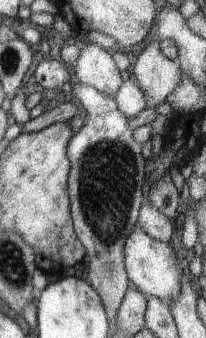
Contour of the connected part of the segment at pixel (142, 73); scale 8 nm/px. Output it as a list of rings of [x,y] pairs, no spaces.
[[[154,38],[145,46],[132,68],[146,108],[155,108],[162,103],[178,86],[182,73],[178,61],[168,60],[162,56],[162,52],[158,52],[159,40],[160,38]]]

